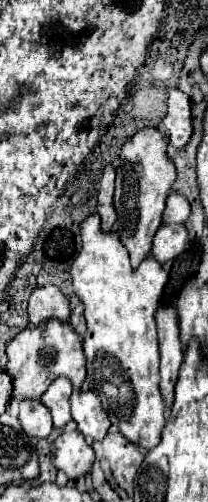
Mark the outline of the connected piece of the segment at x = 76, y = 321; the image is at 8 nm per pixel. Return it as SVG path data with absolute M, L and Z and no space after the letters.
M75 295L69 299L69 303L71 303L71 317L69 317L69 323L71 323L71 327L75 329L75 333L83 337L83 333L85 333L85 317L83 317L83 305L81 305L81 301L79 301Z

